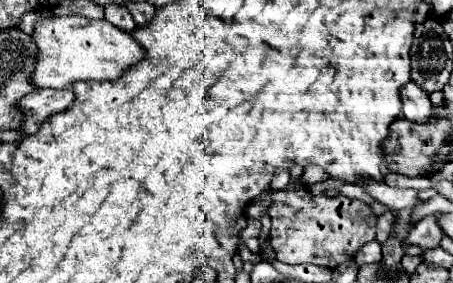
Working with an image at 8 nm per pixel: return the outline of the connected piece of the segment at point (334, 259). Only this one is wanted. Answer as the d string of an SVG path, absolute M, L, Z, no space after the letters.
M286 187L274 195L274 203L268 211L272 219L270 243L276 251L276 259L282 263L314 263L322 267L338 267L344 261L352 261L356 251L376 237L376 219L370 205L344 195L312 195L306 187Z

